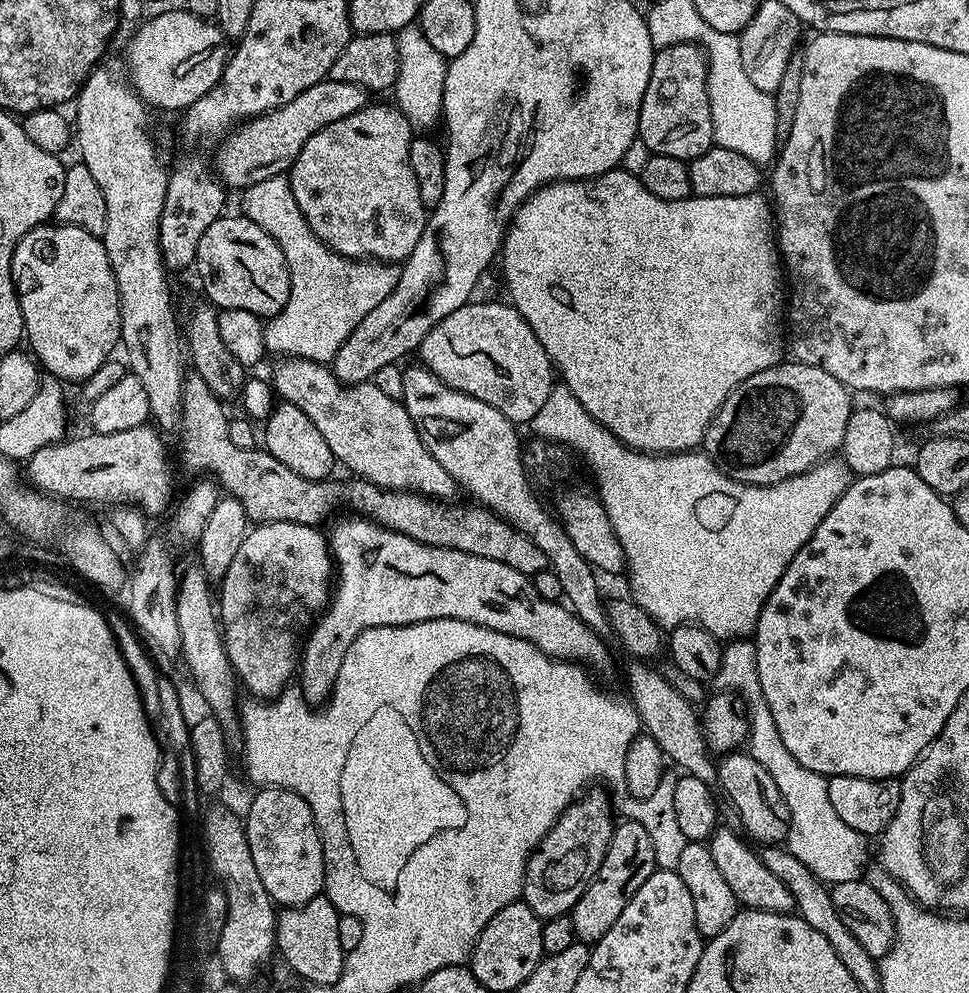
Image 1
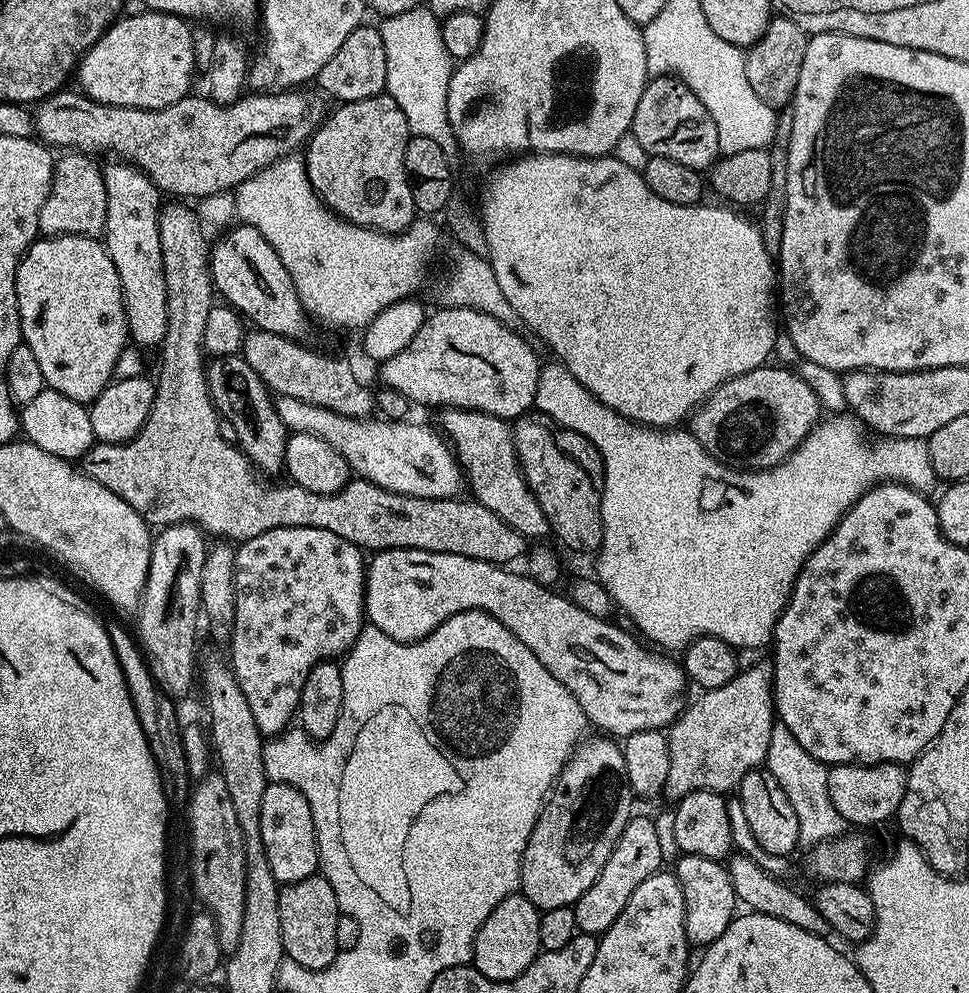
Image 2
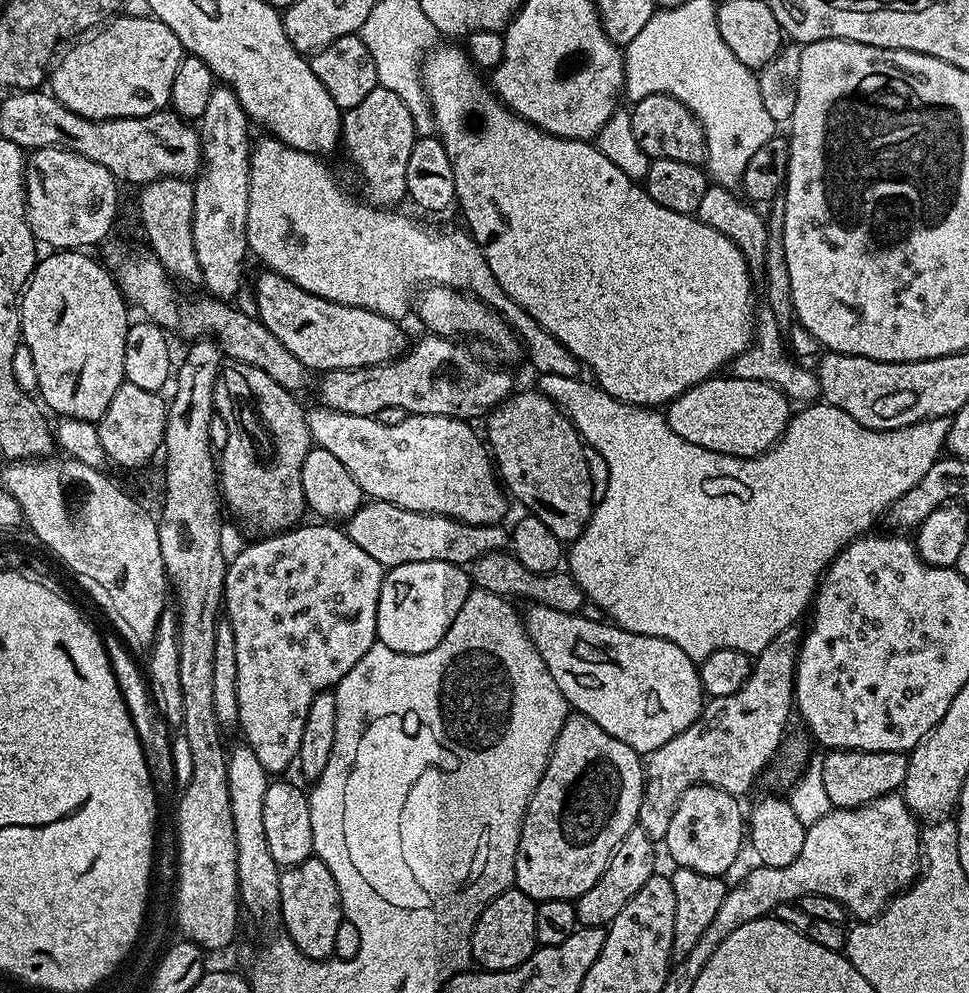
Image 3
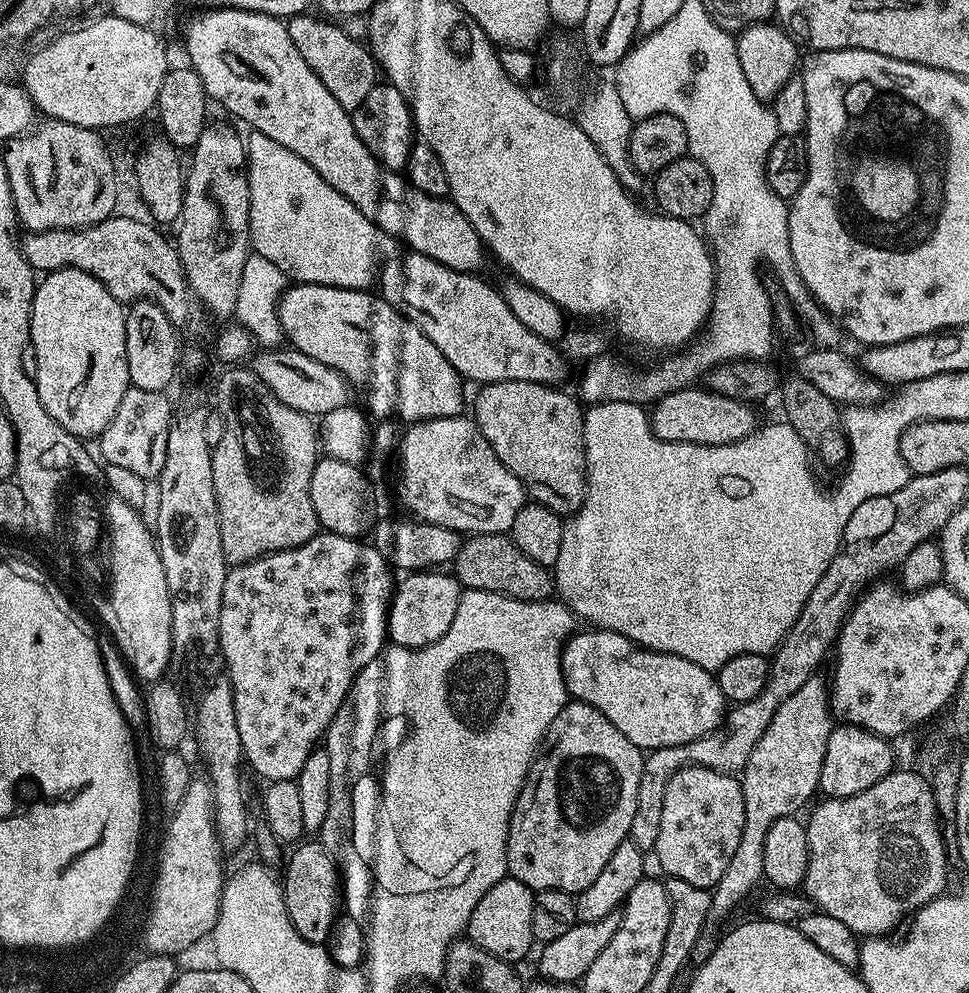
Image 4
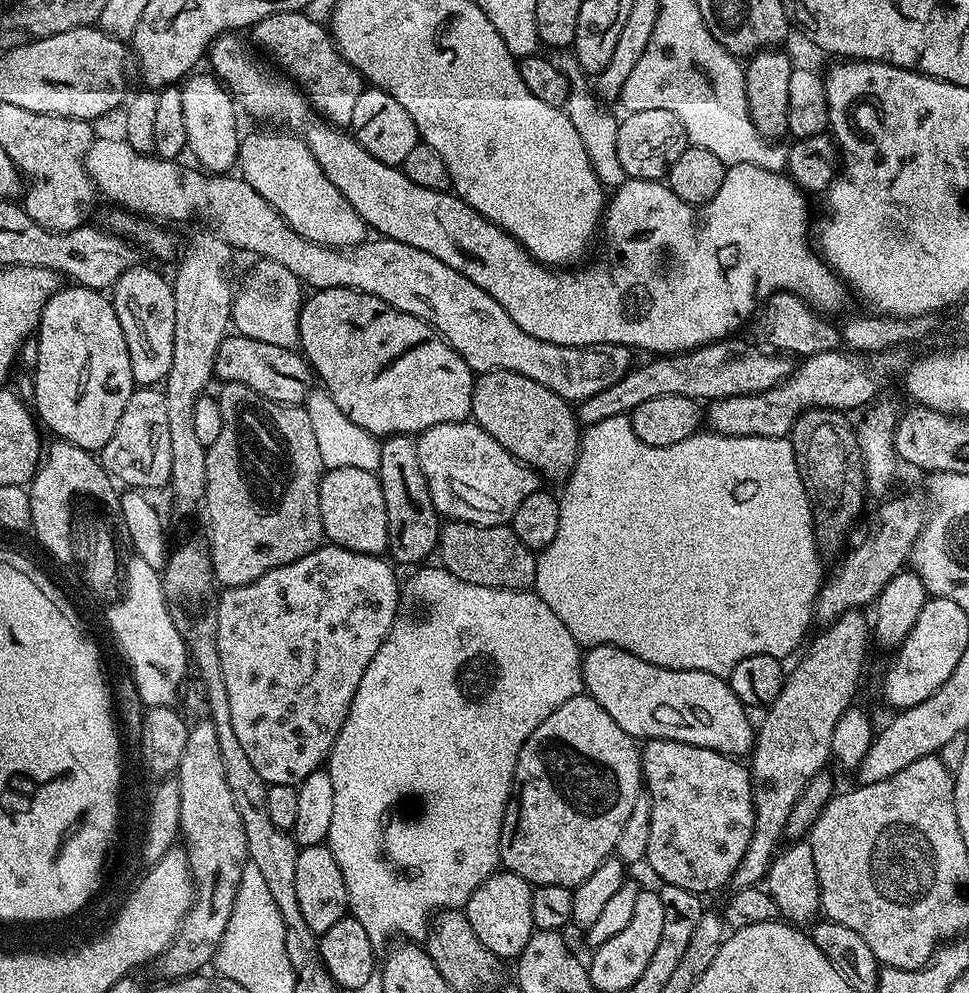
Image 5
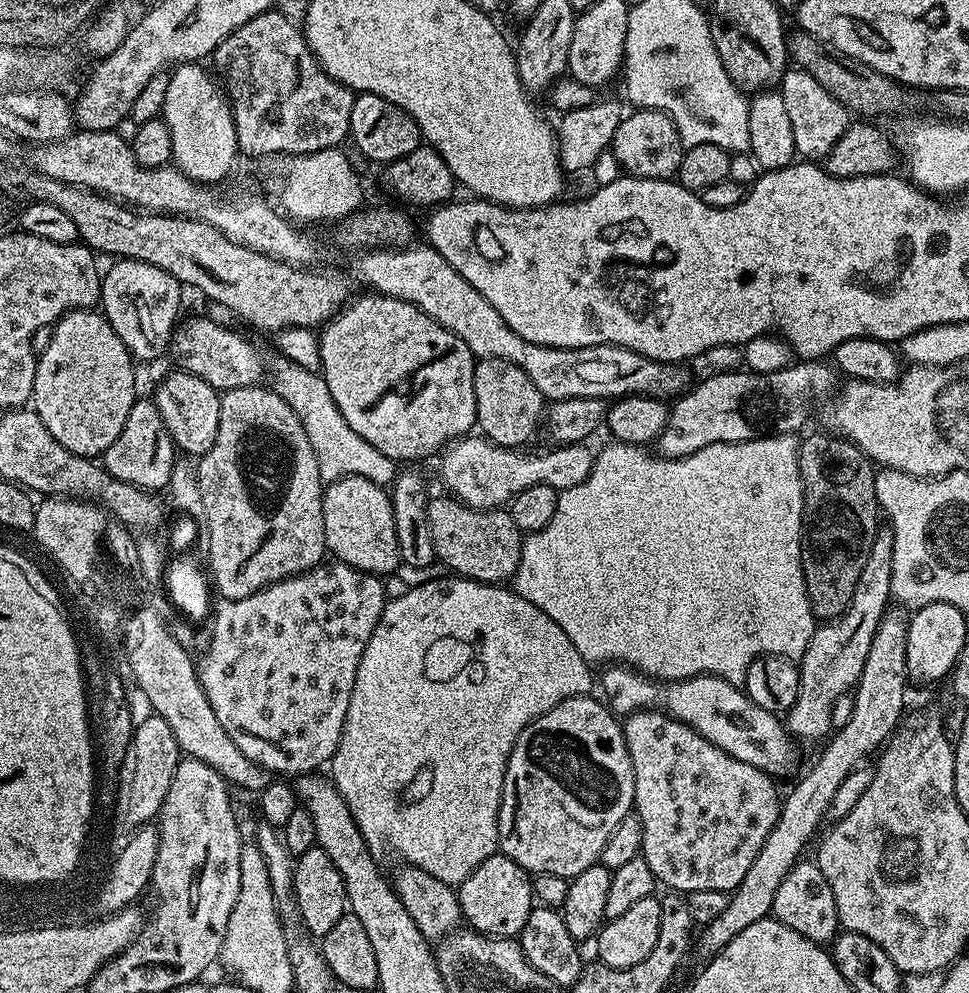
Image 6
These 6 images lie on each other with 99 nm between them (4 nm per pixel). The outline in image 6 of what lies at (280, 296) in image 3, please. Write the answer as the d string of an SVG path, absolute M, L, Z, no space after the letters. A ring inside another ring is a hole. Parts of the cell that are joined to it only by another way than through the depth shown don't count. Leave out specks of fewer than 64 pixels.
M357 295L345 304L319 333L320 372L326 386L330 386L330 398L334 398L350 429L391 460L420 460L437 451L436 456L445 446L473 431L476 360L458 334L434 322L418 306L389 296L367 295Z

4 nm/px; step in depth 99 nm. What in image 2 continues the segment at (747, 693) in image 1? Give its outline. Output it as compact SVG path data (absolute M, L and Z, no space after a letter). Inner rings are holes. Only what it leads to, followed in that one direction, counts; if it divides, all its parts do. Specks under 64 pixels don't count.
M776 722L770 734L769 749L764 763L765 769L777 778L778 784L786 793L790 806L794 808L798 816L799 845L801 847L813 848L818 844L827 843L831 839L845 833L846 825L844 819L830 799L829 780L827 765L824 765L813 755L802 749L798 740L794 738L784 723Z

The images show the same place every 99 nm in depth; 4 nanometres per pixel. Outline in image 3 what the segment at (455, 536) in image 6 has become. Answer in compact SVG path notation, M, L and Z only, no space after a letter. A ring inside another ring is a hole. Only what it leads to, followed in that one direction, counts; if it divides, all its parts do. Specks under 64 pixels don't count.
M508 550L491 552L475 560L470 565L470 579L475 587L487 592L505 598L515 598L517 601L528 600L527 602L532 604L550 606L550 610L579 613L583 609L580 607L586 604L585 594L571 572L557 570L543 573L526 570L526 566L522 566L522 562L518 562L518 558Z

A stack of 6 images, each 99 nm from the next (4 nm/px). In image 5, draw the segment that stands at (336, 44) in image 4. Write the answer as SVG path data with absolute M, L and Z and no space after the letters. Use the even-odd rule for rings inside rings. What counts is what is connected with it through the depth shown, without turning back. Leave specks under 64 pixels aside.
M304 10L277 12L274 16L259 20L250 35L256 39L257 49L265 48L270 55L276 56L275 67L299 87L307 96L309 105L327 123L344 130L352 123L354 106L358 102L358 94L364 92L366 81L350 62L342 58L329 29L311 20L308 14Z

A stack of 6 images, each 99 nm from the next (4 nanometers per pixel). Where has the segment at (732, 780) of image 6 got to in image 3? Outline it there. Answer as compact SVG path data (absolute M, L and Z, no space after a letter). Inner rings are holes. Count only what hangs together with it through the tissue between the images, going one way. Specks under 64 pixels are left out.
M696 784L678 802L674 818L666 830L662 848L668 851L677 868L698 870L698 874L723 877L736 864L740 847L746 844L746 812L740 809L741 801L726 794L726 790L709 784Z

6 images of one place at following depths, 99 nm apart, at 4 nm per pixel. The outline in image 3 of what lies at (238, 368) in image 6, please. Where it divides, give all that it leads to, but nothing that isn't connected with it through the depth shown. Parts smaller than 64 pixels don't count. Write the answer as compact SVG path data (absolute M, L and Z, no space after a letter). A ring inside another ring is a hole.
M424 334L424 337L417 342L416 345L409 347L407 351L403 353L399 358L386 363L375 364L369 368L340 368L336 372L323 373L322 379L324 380L320 384L320 400L319 403L323 407L328 408L330 411L342 411L346 414L362 415L375 417L378 414L378 410L386 410L386 406L399 406L401 410L406 410L409 416L412 415L442 415L448 416L450 419L460 419L467 422L476 422L476 419L487 417L488 413L493 412L496 407L504 400L508 399L514 391L514 385L512 385L512 376L508 372L503 372L500 368L491 368L488 364L480 364L480 360L476 356L471 356L466 349L463 348L463 343L457 342L455 339L447 336L433 336L431 334Z

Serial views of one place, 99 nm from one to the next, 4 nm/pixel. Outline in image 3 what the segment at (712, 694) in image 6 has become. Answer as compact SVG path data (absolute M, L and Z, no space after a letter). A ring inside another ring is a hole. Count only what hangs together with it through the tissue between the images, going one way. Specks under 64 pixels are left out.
M532 604L529 609L528 616L526 612L523 617L524 627L527 628L528 636L534 642L542 662L546 662L546 666L550 670L550 678L554 678L558 690L566 698L568 705L575 709L579 715L598 722L598 726L602 726L602 730L606 730L606 734L618 738L618 742L626 742L626 746L630 746L636 752L647 754L658 750L658 746L666 746L666 742L670 742L670 738L682 734L682 730L686 730L700 717L700 711L704 709L706 703L706 693L700 681L699 667L689 658L686 650L678 650L678 646L674 646L674 642L666 642L666 638L654 638L653 636L627 632L624 628L617 628L615 623L605 622L603 619L600 619L601 621L591 620L590 617L584 616L585 614L550 610L550 606L542 604Z

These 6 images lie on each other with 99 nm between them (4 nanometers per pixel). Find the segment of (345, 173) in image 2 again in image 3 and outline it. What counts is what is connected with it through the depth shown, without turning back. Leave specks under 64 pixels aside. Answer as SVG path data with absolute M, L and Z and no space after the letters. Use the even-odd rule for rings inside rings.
M377 87L358 102L358 106L347 109L342 116L342 148L348 151L354 167L360 171L364 179L364 192L367 203L379 206L385 210L391 209L406 196L406 161L410 159L410 150L414 150L414 142L418 135L415 130L414 121L410 110L406 108L405 102L394 94L392 90Z

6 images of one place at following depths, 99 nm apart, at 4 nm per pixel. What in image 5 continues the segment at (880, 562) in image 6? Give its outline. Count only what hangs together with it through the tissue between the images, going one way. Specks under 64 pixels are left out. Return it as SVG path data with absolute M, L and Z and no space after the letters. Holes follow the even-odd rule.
M860 610L844 612L837 620L827 625L818 636L811 637L810 643L803 649L804 657L787 673L782 694L773 704L767 705L764 721L759 721L758 731L754 736L754 749L750 754L750 771L752 773L752 797L754 798L754 830L750 836L750 846L746 846L746 854L738 864L738 870L732 875L730 884L733 889L750 888L759 885L767 877L772 857L778 851L776 843L780 835L785 835L790 810L798 802L802 790L822 771L825 771L832 755L832 739L834 726L838 726L838 718L847 708L853 707L856 696L856 683L860 680L860 667L864 664L864 654L870 644L870 620Z

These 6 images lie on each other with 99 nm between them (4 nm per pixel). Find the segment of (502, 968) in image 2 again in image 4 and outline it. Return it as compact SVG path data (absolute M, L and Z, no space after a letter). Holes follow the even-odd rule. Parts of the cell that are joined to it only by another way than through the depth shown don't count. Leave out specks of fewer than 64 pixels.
M505 876L486 894L482 894L482 902L474 906L474 914L470 914L470 922L466 929L467 939L477 944L486 954L499 960L517 962L534 947L530 918L534 914L536 897L531 888L518 882L513 876Z

